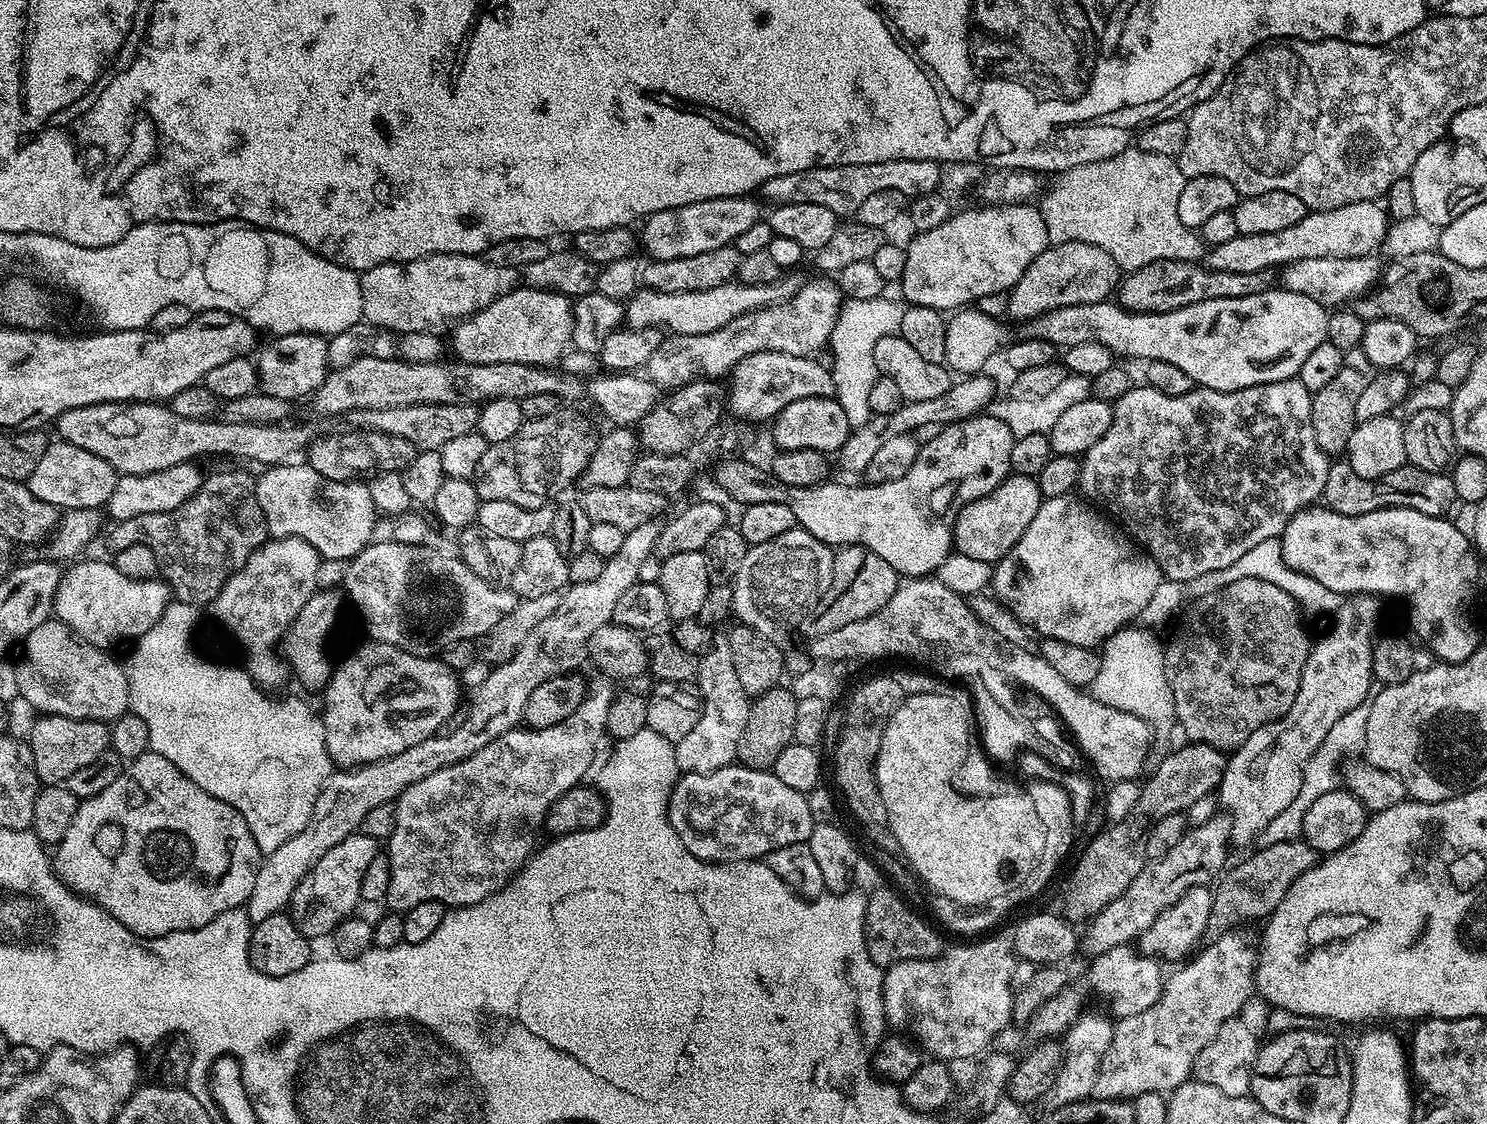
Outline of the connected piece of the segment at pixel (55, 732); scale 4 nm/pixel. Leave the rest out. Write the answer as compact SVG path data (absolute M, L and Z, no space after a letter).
M41 715L32 724L30 743L34 754L34 770L41 785L64 784L82 766L94 762L98 754L109 751L112 733L103 720L79 720L65 716Z

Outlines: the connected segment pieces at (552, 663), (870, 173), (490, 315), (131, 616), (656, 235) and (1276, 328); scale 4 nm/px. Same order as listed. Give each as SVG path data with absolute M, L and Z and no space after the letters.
M655 520L625 533L621 550L605 559L601 577L569 587L563 593L568 604L558 603L545 621L534 626L531 639L519 648L513 658L491 669L492 673L485 678L476 696L480 708L469 710L468 717L457 726L453 736L437 734L418 742L418 746L410 746L410 750L402 750L402 754L394 754L373 764L362 764L359 768L349 768L340 774L344 776L333 775L316 800L312 821L298 834L282 842L278 850L263 857L254 890L248 895L246 905L248 918L253 925L258 925L271 915L283 913L291 905L292 896L302 878L319 862L322 854L334 850L338 842L350 838L359 829L362 818L366 818L374 806L399 800L407 788L414 786L414 782L422 782L422 778L430 778L430 774L462 762L482 750L484 744L517 727L523 721L526 702L538 686L549 678L579 669L576 667L586 660L586 649L591 645L592 636L598 634L602 626L611 623L617 598L639 581L642 564L653 555L662 528L663 525Z
M891 160L854 166L822 166L798 170L798 174L782 174L764 183L762 196L765 196L765 201L773 200L771 203L776 206L810 202L814 206L826 206L826 210L834 210L834 214L841 218L852 218L866 198L882 190L898 190L909 198L915 198L935 193L941 184L942 168L935 160Z
M518 286L490 306L466 316L451 329L455 359L465 364L522 362L552 366L573 343L574 304L562 293Z
M83 560L76 562L81 564L73 563L73 568L61 575L52 610L55 619L61 620L84 643L107 649L112 646L108 644L119 640L135 642L159 622L170 602L170 589L163 579L135 580L119 572L115 563Z
M747 195L742 196L723 196L713 200L703 200L702 202L690 202L681 208L671 208L655 212L643 221L644 233L639 233L638 240L644 243L643 251L647 253L652 260L673 260L674 258L690 258L694 254L702 254L706 250L718 250L735 245L738 234L745 233L755 224L761 223L762 212L760 216L759 199L749 198Z
M1269 290L1250 294L1242 298L1218 298L1191 304L1185 308L1176 308L1173 312L1143 312L1124 310L1119 303L1106 302L1100 310L1108 316L1116 316L1121 312L1120 320L1124 324L1152 324L1156 332L1160 332L1160 348L1144 348L1140 356L1147 362L1164 362L1182 370L1192 379L1193 385L1233 392L1243 388L1253 388L1259 384L1273 384L1283 380L1291 380L1299 373L1302 362L1329 335L1330 320L1325 315L1323 304L1314 302L1311 294L1294 293L1285 290Z

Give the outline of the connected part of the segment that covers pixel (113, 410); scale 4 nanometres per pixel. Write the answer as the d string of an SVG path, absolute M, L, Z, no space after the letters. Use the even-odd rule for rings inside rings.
M106 402L78 406L56 417L54 427L63 443L98 454L120 476L154 474L175 464L195 461L195 456L234 456L264 468L299 463L316 433L308 426L291 424L230 424L220 418L182 418L160 402Z

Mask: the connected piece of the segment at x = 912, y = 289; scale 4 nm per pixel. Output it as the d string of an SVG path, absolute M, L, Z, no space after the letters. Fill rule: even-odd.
M1029 203L999 204L982 206L979 211L957 211L937 229L913 235L911 244L906 248L907 264L902 279L903 299L927 308L959 310L976 302L972 300L992 296L995 292L1004 294L1015 288L1030 262L1034 262L1034 258L1038 258L1038 254L1049 247L1044 213L1039 207L1030 207L1032 206Z

